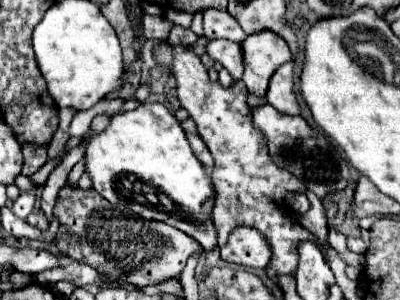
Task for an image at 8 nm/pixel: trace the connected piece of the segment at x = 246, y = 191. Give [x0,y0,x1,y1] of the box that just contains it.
[152,40,314,280]

